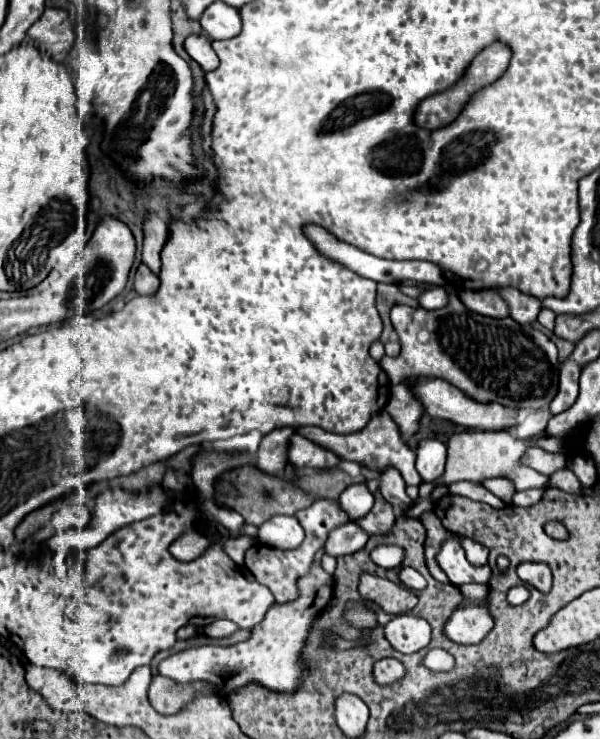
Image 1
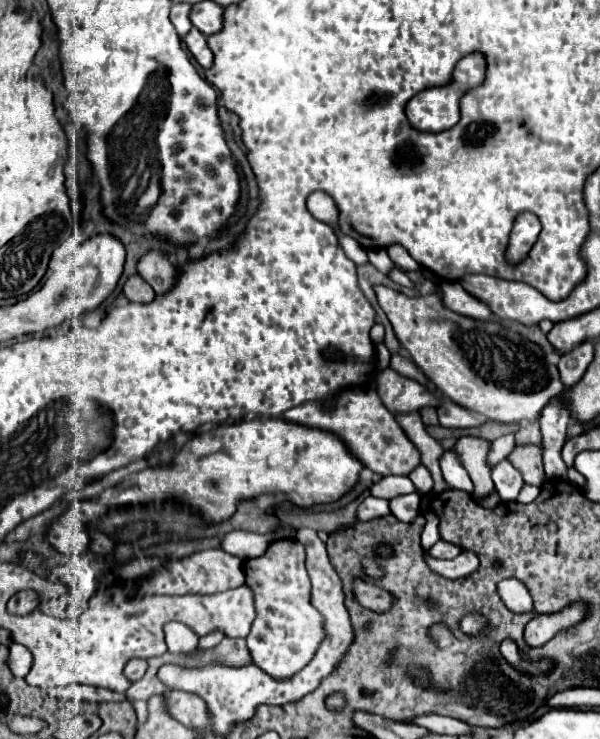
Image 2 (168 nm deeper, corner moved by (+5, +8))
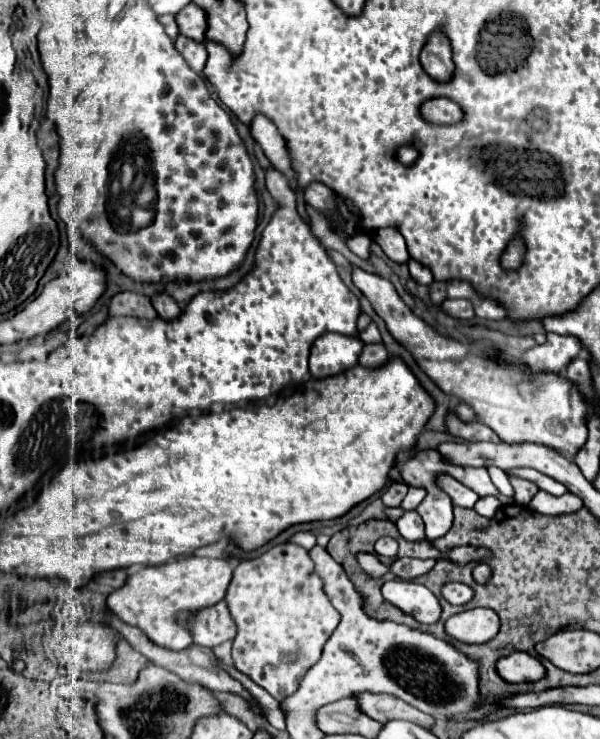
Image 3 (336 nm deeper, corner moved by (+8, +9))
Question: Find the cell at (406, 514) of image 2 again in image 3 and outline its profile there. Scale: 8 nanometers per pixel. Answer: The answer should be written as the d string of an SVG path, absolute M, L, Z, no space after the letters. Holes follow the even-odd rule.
M409 509L403 513L403 517L397 521L397 529L407 541L419 541L425 537L423 521L419 519L419 513L415 509Z

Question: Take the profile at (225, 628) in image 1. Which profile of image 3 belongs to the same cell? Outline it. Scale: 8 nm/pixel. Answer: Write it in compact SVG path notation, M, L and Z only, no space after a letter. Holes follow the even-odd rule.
M275 545L255 559L241 561L225 599L237 623L233 663L239 671L221 659L217 659L217 663L259 701L267 720L284 718L278 701L299 687L299 681L307 669L319 661L323 645L339 625L339 613L327 601L323 585L313 573L313 561L307 549L301 545Z

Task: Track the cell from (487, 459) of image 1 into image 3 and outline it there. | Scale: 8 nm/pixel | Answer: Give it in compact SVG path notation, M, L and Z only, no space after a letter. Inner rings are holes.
M493 496L479 497L479 501L475 503L475 511L483 517L493 517L495 511L501 506L500 501Z

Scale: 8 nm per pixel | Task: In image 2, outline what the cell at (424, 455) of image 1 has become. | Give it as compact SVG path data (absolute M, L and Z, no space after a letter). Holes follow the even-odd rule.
M418 466L412 474L410 474L410 480L414 482L414 486L416 486L416 492L418 494L428 494L430 490L432 490L432 476L430 476L430 472L426 470L426 466Z

